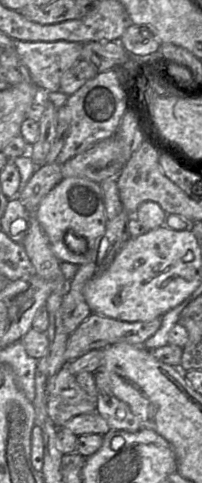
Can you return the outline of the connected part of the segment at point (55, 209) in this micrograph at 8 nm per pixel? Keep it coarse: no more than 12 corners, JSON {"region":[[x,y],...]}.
{"region":[[63,178],[36,218],[60,262],[96,260],[100,184]]}

